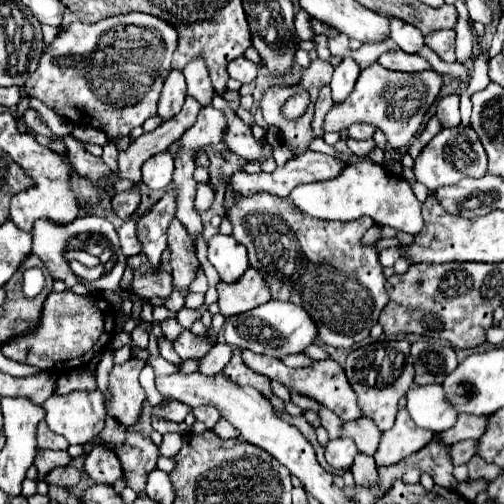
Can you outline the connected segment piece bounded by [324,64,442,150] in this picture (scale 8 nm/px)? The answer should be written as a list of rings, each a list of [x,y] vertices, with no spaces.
[[[372,64],[360,72],[360,78],[352,94],[344,102],[340,102],[340,106],[334,104],[330,108],[324,120],[324,132],[342,132],[350,128],[354,122],[368,122],[386,134],[388,144],[394,150],[400,150],[408,146],[416,136],[424,120],[424,114],[434,104],[440,88],[442,88],[442,76],[436,70],[404,74]]]

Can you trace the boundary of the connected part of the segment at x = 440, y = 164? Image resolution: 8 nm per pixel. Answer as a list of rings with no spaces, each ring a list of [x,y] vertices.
[[[458,126],[454,130],[442,130],[436,138],[428,142],[428,146],[420,152],[420,156],[414,162],[414,176],[430,192],[436,192],[436,188],[440,186],[458,184],[466,174],[472,178],[482,178],[486,174],[486,166],[486,152],[480,140],[476,138],[476,132],[472,128]]]

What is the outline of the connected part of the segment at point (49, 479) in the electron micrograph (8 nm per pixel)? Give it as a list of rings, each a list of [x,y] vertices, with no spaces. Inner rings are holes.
[[[60,466],[60,468],[56,468],[56,470],[50,470],[50,472],[44,476],[44,480],[46,480],[46,484],[56,484],[56,486],[68,488],[68,486],[78,484],[80,476],[82,476],[80,470],[70,468],[70,466],[66,466],[66,468]]]

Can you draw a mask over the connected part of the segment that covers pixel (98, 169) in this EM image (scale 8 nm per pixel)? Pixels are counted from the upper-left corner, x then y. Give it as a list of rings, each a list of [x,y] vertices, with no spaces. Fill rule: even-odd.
[[[66,134],[62,140],[64,140],[66,148],[68,148],[68,160],[70,160],[70,164],[76,168],[78,174],[88,176],[88,178],[92,178],[92,180],[110,174],[110,168],[104,164],[104,160],[92,156],[92,154],[84,148],[84,142],[80,142],[78,138],[74,138],[72,134]]]

